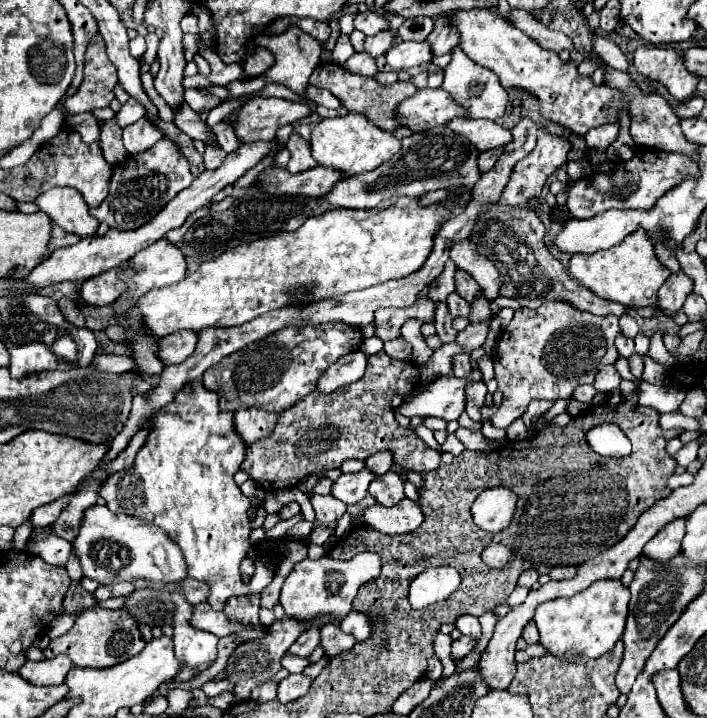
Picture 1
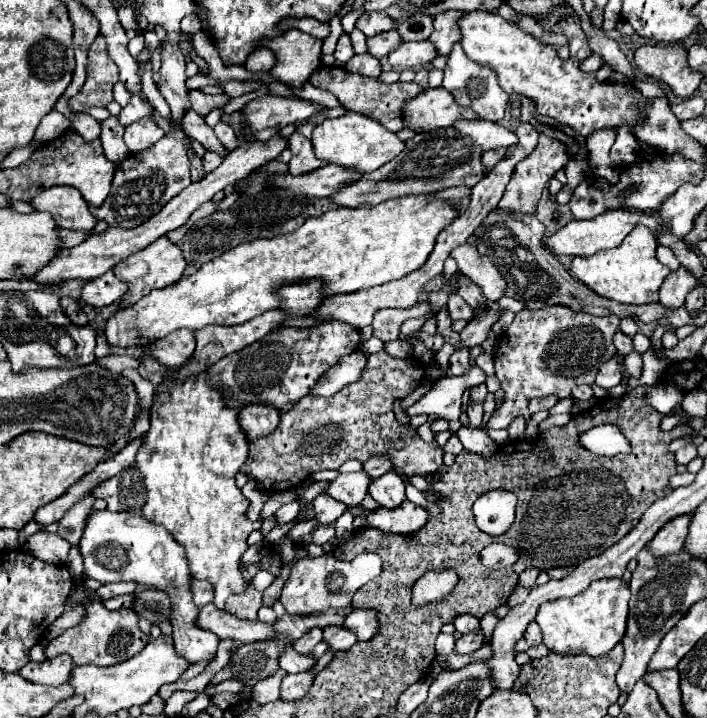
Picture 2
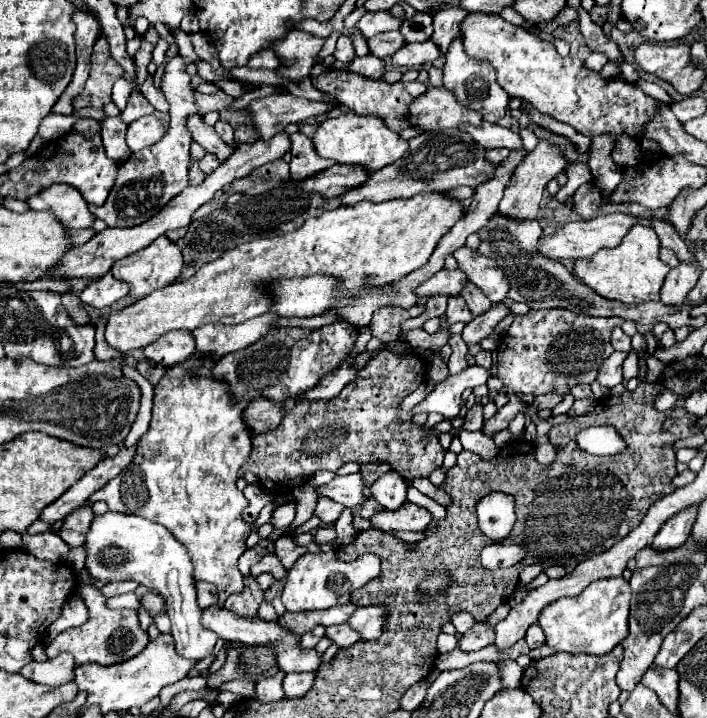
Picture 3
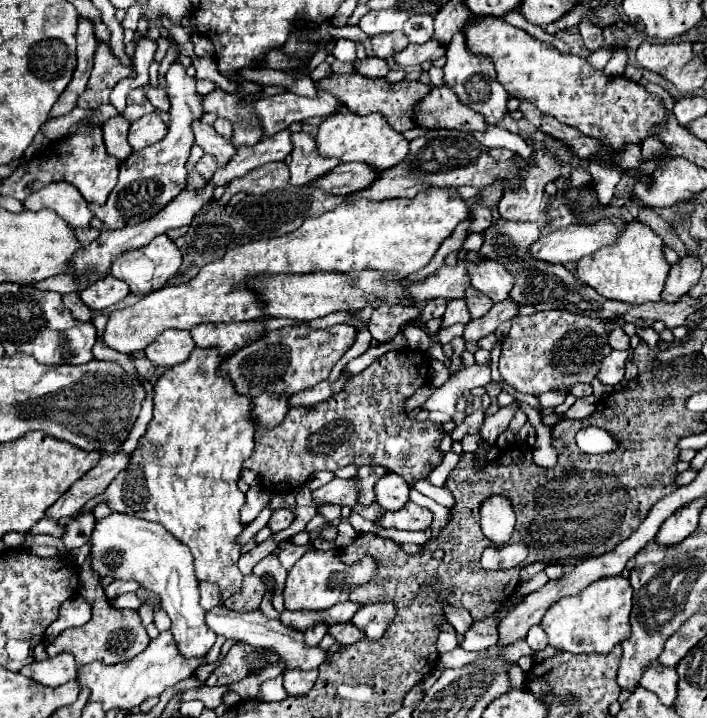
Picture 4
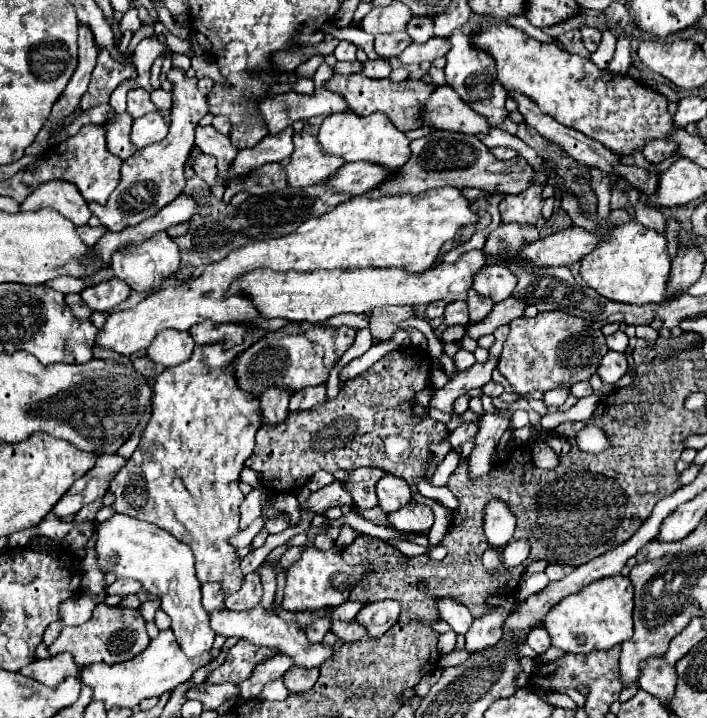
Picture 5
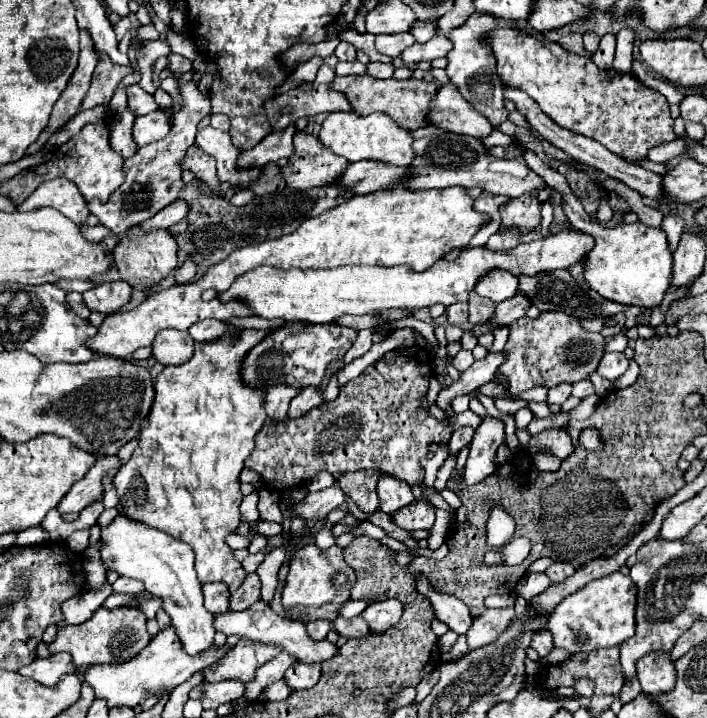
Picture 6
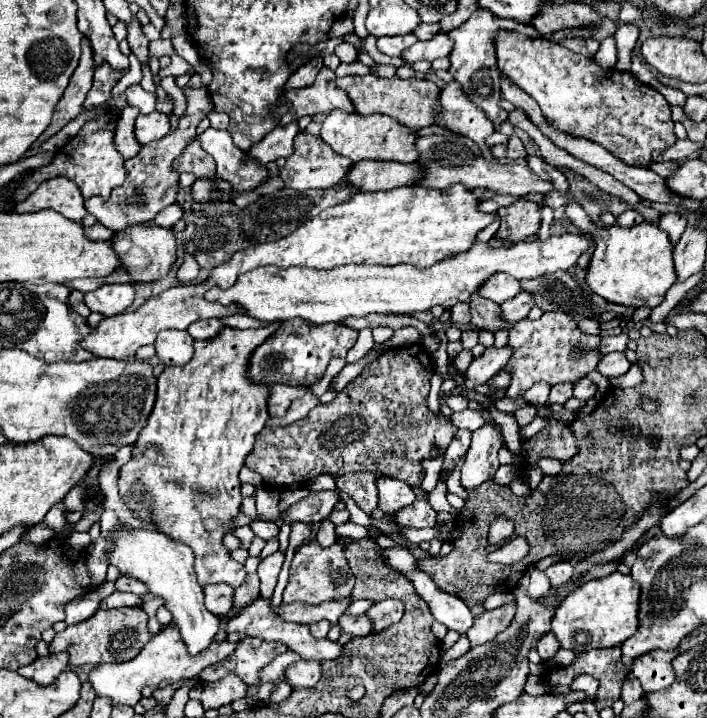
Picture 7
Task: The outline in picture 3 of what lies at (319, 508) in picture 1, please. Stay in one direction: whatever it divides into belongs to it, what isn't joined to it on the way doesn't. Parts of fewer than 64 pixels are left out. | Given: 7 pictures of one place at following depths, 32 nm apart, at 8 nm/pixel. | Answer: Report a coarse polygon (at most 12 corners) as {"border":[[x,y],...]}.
{"border":[[320,498],[316,516],[324,524],[334,524],[340,518],[342,504]]}

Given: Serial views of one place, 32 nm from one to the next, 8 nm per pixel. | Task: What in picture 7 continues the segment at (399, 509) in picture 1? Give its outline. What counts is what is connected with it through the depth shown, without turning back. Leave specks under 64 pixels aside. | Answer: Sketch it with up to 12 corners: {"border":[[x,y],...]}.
{"border":[[426,498],[414,500],[396,514],[400,526],[432,528],[436,512]]}

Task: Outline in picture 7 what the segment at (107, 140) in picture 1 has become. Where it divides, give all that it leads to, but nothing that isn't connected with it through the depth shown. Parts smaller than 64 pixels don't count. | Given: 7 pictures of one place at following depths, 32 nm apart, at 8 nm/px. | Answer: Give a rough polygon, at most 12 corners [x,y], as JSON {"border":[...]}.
{"border":[[122,110],[114,144],[124,158],[140,152],[134,136],[134,120],[140,112]]}

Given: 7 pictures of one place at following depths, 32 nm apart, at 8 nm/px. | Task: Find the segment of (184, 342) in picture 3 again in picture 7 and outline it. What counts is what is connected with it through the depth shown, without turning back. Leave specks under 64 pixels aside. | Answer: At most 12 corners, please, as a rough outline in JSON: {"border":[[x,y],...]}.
{"border":[[164,330],[156,356],[166,366],[184,366],[194,340],[184,330]]}

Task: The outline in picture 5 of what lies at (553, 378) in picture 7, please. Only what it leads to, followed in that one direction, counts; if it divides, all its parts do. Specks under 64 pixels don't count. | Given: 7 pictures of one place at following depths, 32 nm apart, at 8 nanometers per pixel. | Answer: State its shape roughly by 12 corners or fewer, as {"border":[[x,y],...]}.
{"border":[[566,312],[510,322],[512,392],[590,380],[602,330]]}

